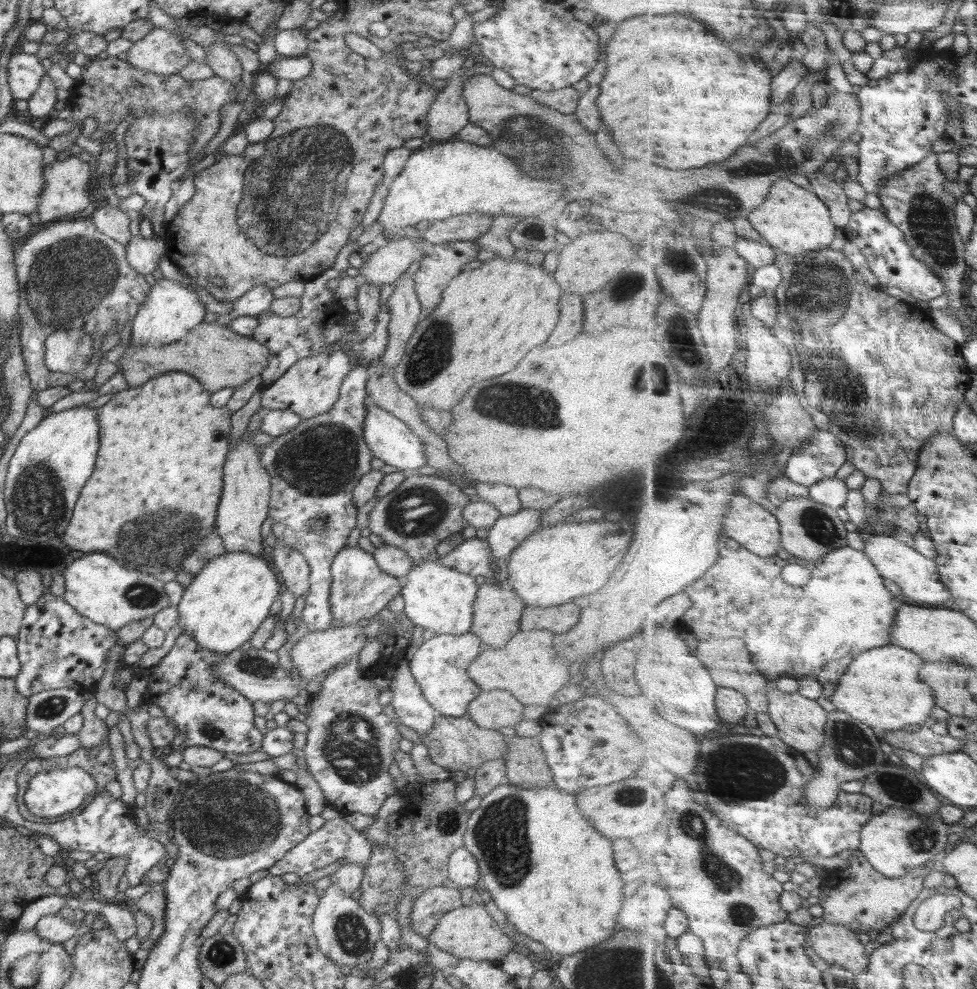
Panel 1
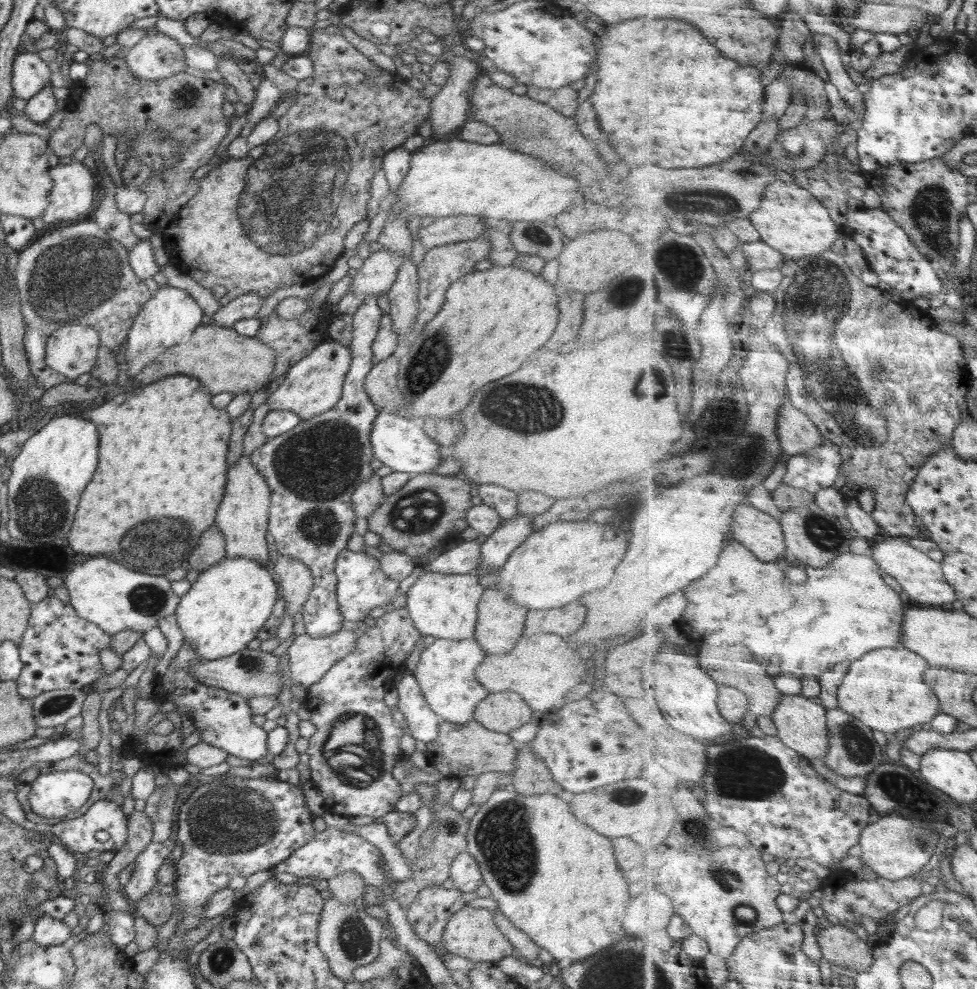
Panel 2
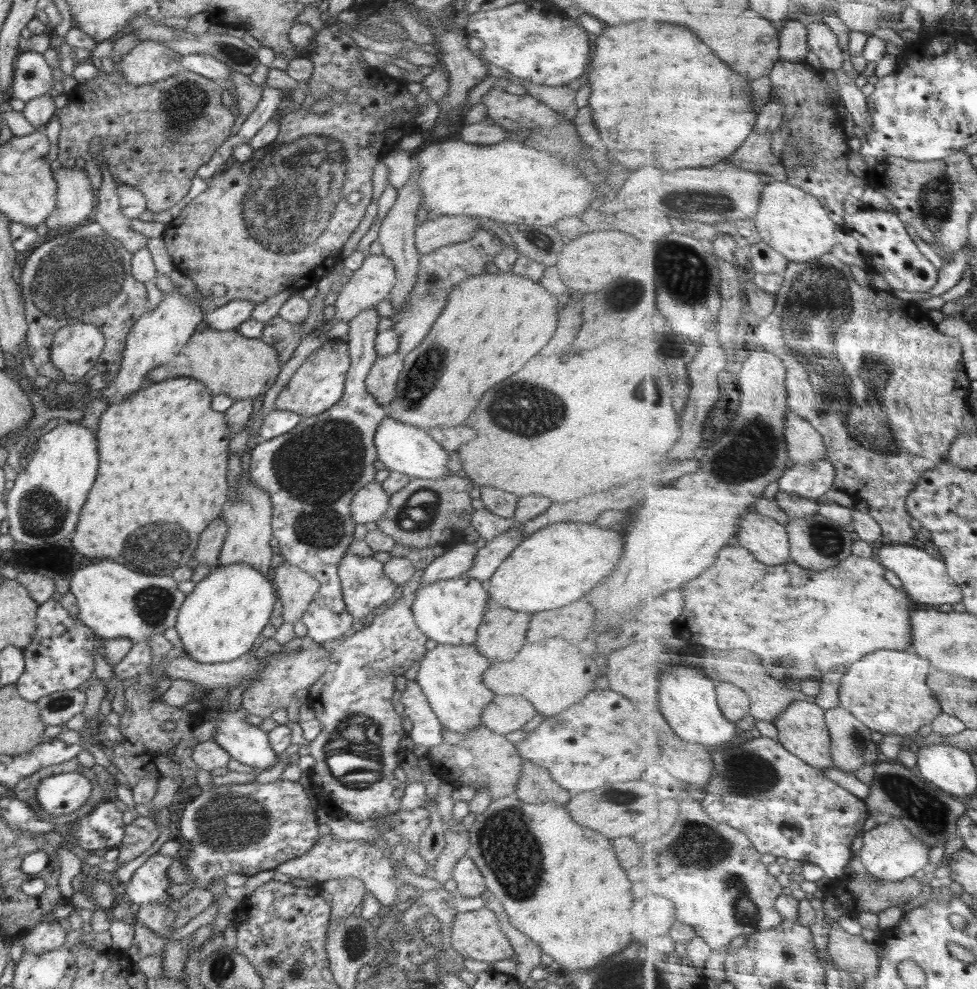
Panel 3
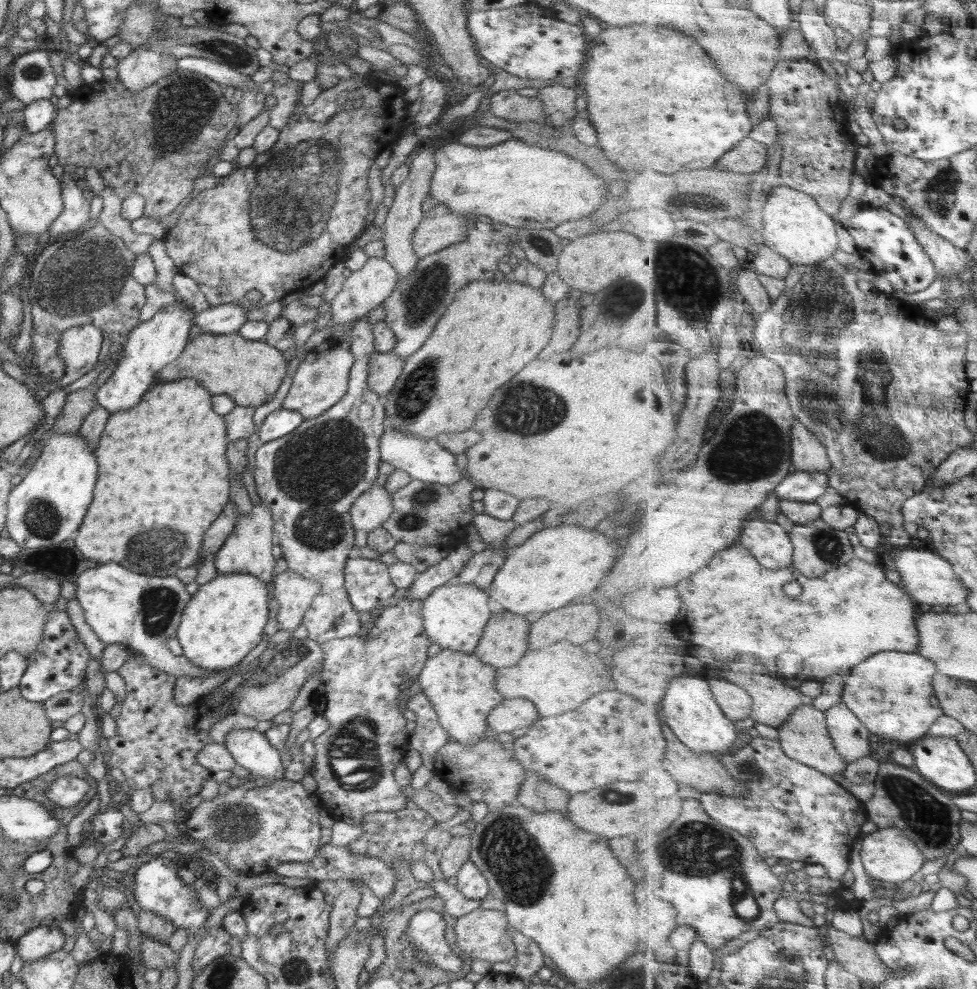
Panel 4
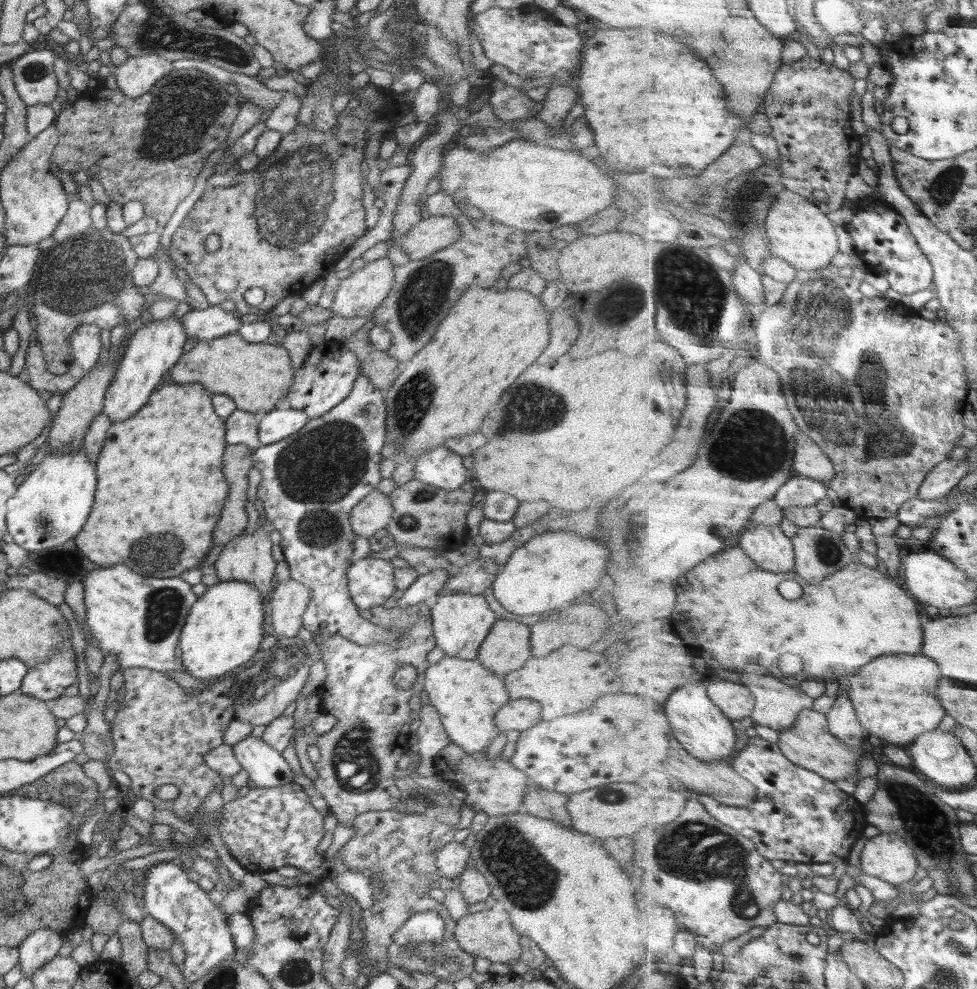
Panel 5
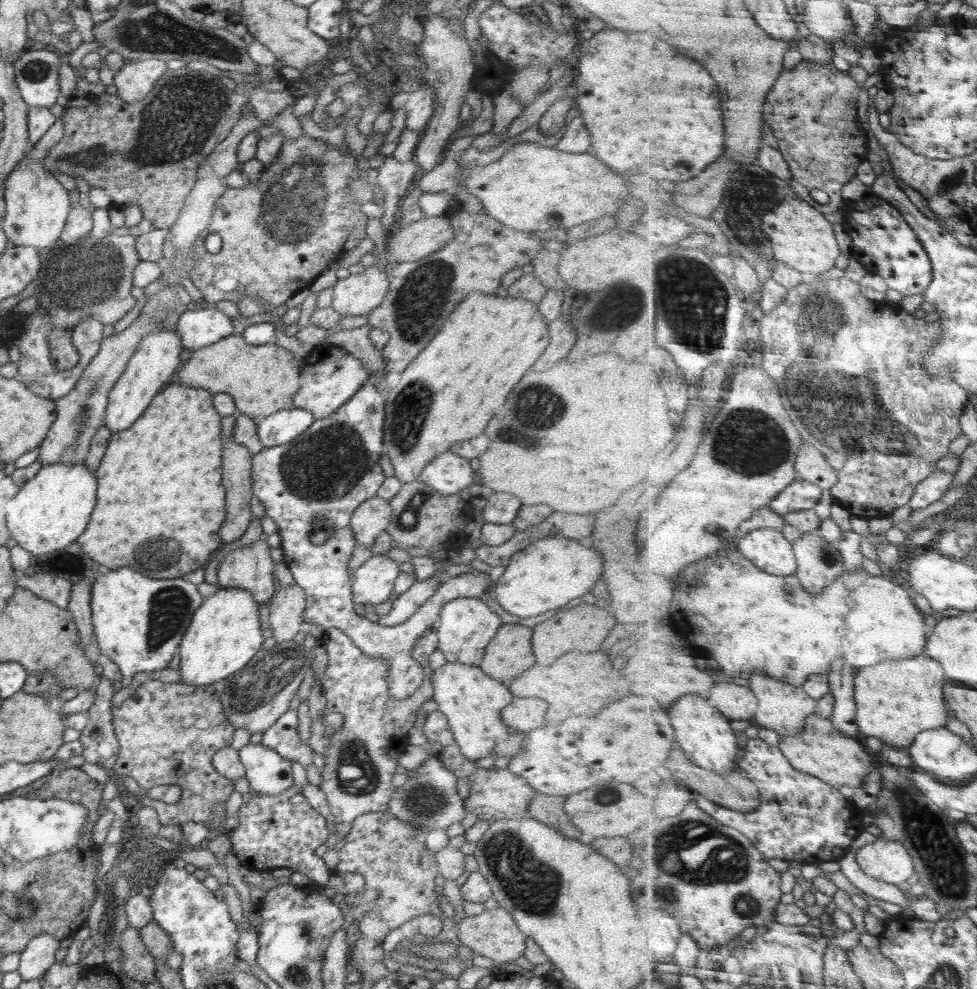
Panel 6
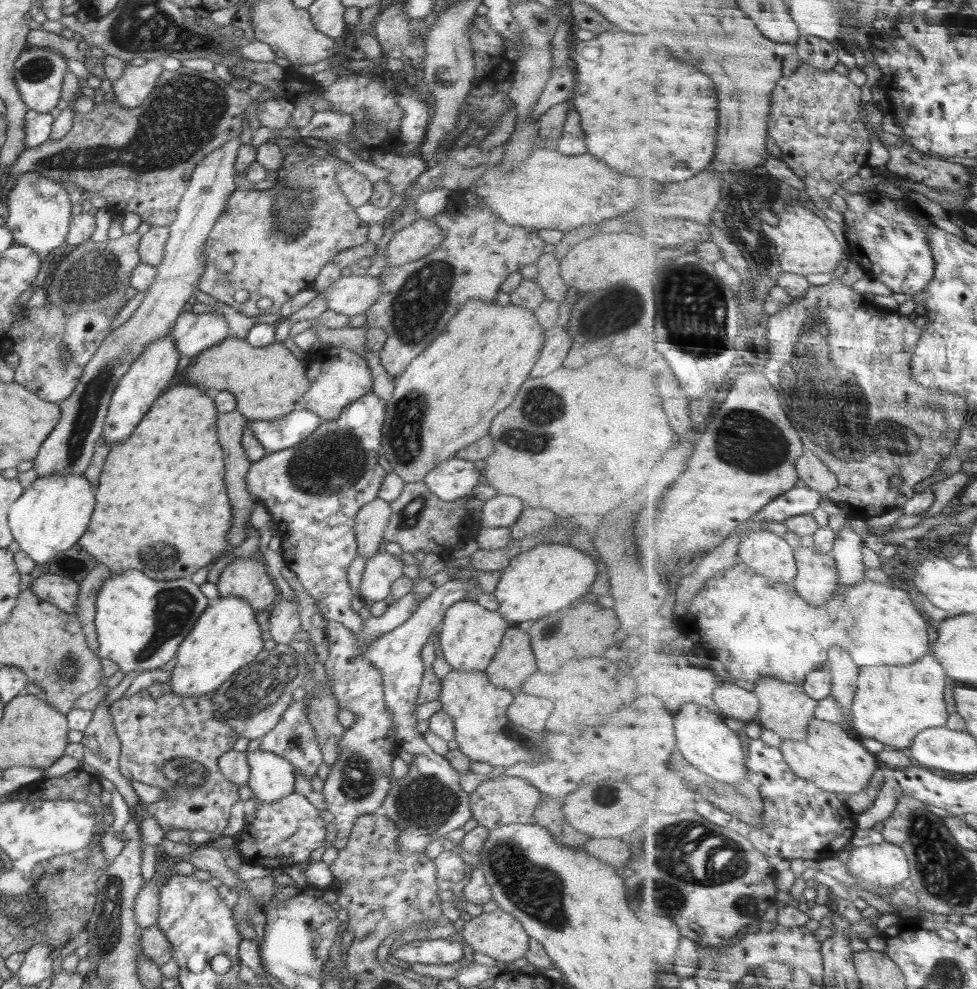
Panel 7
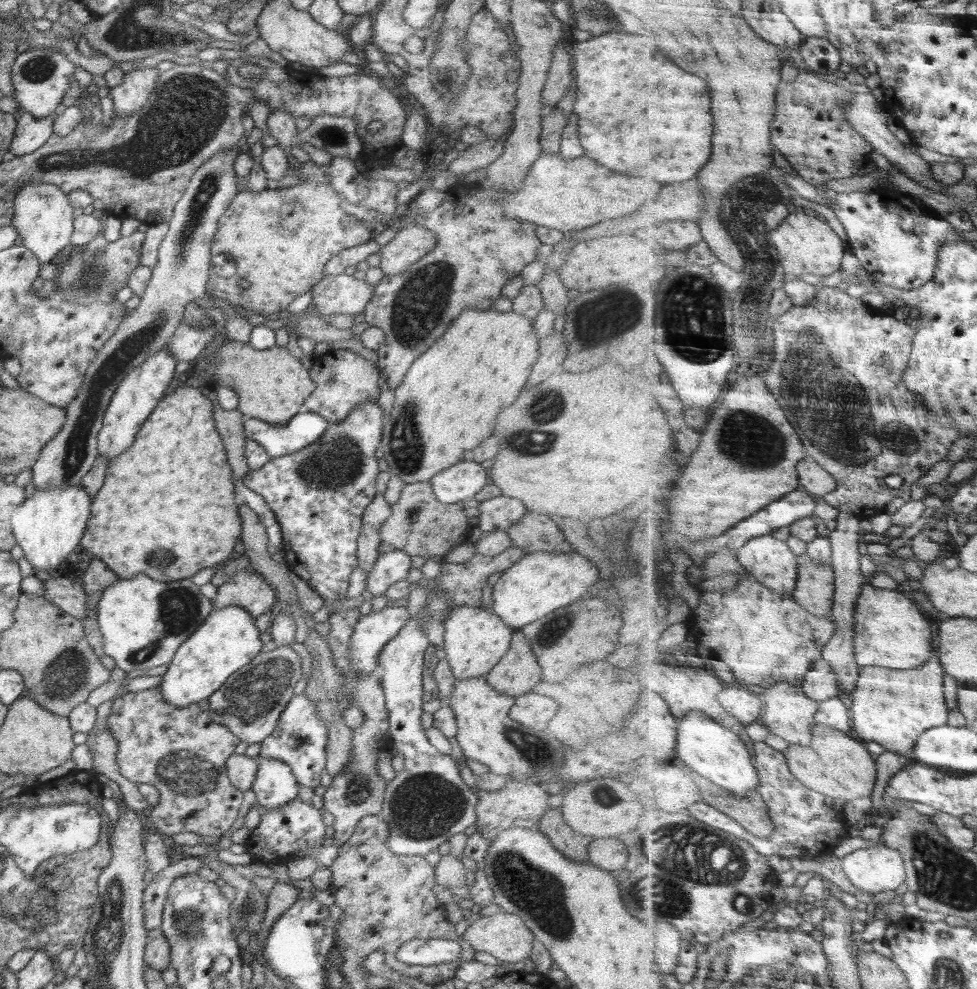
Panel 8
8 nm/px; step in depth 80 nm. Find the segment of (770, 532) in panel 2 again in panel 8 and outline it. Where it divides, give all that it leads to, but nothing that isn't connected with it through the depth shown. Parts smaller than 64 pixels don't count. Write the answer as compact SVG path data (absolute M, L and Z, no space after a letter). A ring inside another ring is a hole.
M772 535L751 538L738 552L739 562L768 588L794 593L801 575L799 556L788 541Z

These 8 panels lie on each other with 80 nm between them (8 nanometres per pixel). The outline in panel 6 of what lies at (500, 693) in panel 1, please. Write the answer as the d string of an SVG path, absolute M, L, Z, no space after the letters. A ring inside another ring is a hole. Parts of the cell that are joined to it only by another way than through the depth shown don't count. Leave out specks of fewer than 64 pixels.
M516 696L502 709L501 719L510 728L527 733L528 730L540 728L546 722L546 716L544 716L546 710L548 710L548 704L544 700Z

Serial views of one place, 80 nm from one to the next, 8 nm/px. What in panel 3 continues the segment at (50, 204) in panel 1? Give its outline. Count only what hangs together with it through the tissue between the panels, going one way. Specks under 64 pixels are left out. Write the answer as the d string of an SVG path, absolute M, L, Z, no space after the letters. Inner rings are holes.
M60 167L53 172L57 184L56 208L46 217L50 230L71 228L91 221L96 193L84 169Z

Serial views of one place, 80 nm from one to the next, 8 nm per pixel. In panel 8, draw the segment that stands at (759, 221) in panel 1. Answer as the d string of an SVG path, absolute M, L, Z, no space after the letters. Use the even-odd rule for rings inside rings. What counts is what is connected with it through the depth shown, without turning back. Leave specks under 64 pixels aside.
M799 210L788 216L776 230L771 230L770 235L779 250L783 270L792 277L803 277L806 274L830 277L834 272L842 270L848 251L847 243L830 224L820 218Z

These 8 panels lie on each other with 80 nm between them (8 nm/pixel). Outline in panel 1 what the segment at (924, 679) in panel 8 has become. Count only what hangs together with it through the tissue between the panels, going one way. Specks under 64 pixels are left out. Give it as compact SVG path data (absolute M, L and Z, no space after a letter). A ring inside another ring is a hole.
M886 646L874 648L858 656L841 676L836 692L830 698L837 709L860 718L870 726L889 731L922 725L936 708L937 696L933 686L920 678L920 668L926 660L909 648Z

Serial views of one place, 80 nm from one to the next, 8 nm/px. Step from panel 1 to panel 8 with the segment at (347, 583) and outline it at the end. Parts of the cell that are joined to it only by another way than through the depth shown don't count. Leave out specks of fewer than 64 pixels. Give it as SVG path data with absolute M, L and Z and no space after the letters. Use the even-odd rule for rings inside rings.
M386 548L386 553L379 554L377 561L374 563L374 566L372 566L373 569L369 570L365 588L367 588L373 596L384 596L387 588L391 584L407 578L408 570L410 570L411 566L412 561L410 561L410 555L406 552Z

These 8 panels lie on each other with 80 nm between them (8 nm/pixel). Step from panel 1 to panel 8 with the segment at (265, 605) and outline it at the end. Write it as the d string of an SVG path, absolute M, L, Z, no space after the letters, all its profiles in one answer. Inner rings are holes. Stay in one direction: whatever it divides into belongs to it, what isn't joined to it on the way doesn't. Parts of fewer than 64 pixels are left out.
M230 605L221 609L212 608L204 622L177 648L159 684L163 699L178 708L208 699L230 675L260 655L263 644L254 623L254 618L242 607Z

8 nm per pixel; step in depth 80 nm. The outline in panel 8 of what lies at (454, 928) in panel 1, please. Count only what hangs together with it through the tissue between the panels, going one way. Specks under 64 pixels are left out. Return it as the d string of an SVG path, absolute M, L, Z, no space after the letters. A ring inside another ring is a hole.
M499 910L489 916L477 916L460 929L467 943L475 951L488 952L488 954L495 956L501 964L508 966L528 957L532 950L532 941L535 939L535 936L519 916L504 910Z

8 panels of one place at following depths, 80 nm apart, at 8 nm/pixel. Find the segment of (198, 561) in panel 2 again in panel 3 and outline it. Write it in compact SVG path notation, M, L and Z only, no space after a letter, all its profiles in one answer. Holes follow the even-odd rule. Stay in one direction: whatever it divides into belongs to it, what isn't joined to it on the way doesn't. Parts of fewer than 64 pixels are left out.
M216 518L208 528L202 532L199 544L193 554L193 565L206 565L213 568L219 564L220 550L227 535L227 524L221 518Z

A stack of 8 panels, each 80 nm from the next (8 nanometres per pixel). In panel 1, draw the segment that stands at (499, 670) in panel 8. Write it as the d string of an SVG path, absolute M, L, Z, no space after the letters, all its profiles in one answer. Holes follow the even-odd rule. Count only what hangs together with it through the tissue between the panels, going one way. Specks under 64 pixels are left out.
M480 580L477 596L474 599L472 624L469 632L478 636L484 647L502 648L514 633L520 631L519 620L525 605L525 602L512 589L506 590L498 587L490 580Z

